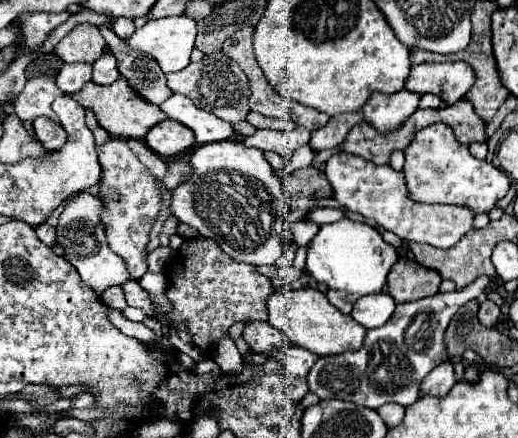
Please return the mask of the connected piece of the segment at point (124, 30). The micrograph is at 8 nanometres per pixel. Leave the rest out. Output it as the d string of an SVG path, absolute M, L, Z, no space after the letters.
M118 17L112 31L120 37L120 39L128 39L134 31L136 31L136 23L132 19L126 19L126 17Z

